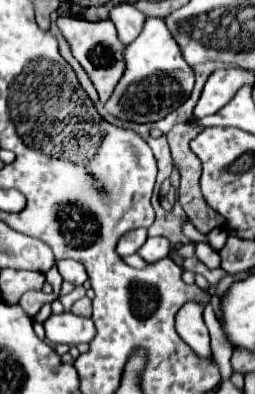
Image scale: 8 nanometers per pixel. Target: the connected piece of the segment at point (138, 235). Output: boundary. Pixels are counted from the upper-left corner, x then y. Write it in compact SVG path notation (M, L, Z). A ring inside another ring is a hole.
M138 228L138 230L132 230L132 232L124 234L120 238L120 244L118 244L118 254L120 256L136 254L140 250L140 246L144 246L146 238L148 238L148 230L146 228Z

